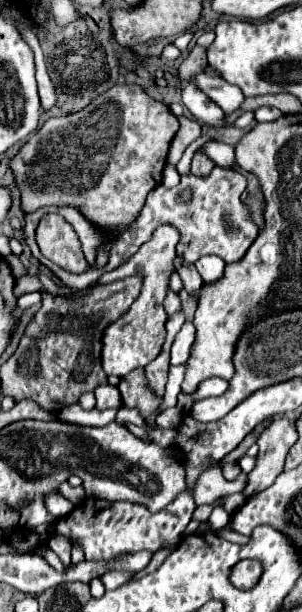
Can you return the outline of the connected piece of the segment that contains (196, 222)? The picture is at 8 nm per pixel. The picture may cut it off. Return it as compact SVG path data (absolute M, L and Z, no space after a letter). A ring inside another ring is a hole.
M214 166L214 170L208 174L208 176L194 176L192 172L180 176L180 184L174 186L174 188L166 188L166 186L156 186L154 190L150 190L150 194L146 196L146 204L142 208L142 212L138 214L138 218L128 224L120 234L114 236L112 240L112 246L110 246L110 252L108 252L108 262L104 268L100 270L88 270L86 274L72 274L72 272L66 272L62 270L60 266L56 264L48 264L48 260L40 254L38 250L38 244L36 244L36 226L40 222L40 218L48 212L56 212L60 216L64 216L64 220L68 224L74 226L80 242L82 242L82 250L84 250L84 256L90 264L94 264L96 256L98 256L98 248L108 240L108 234L92 224L90 220L86 220L86 216L82 216L80 210L76 208L70 208L70 206L48 206L48 208L42 208L42 210L36 210L36 212L30 212L24 216L24 242L28 244L32 256L44 264L54 276L58 276L62 280L64 286L72 288L72 290L86 290L90 288L92 284L98 282L98 278L114 268L118 268L120 264L124 264L130 256L134 256L138 252L138 248L148 242L152 238L152 232L160 226L160 224L170 224L174 226L178 232L180 232L180 240L178 240L178 246L176 246L176 254L184 258L184 262L190 262L194 264L198 258L206 256L206 254L216 254L220 258L226 258L226 264L230 262L238 262L246 250L250 248L250 242L254 242L254 238L258 236L258 226L252 222L246 206L242 204L240 196L242 192L246 190L246 178L234 170L224 170L220 166ZM184 188L190 188L194 192L194 198L190 204L178 204L176 202L176 194Z

